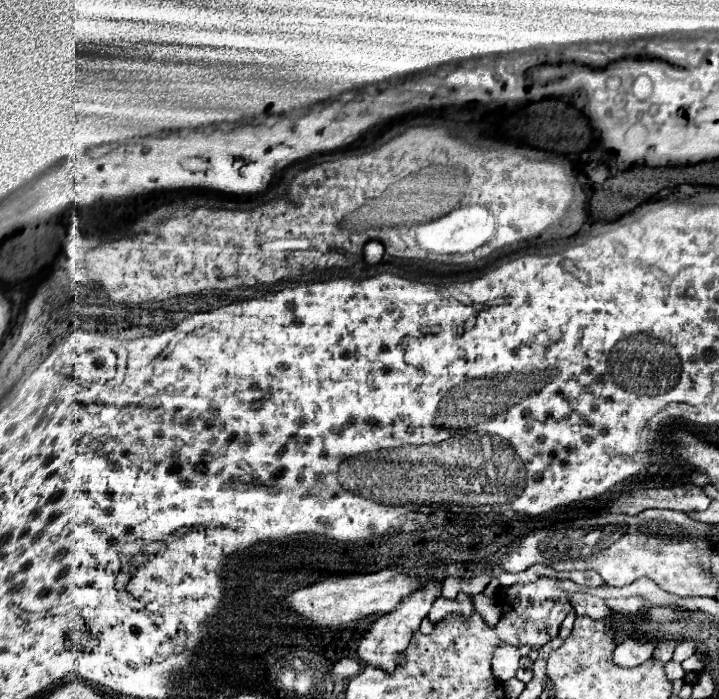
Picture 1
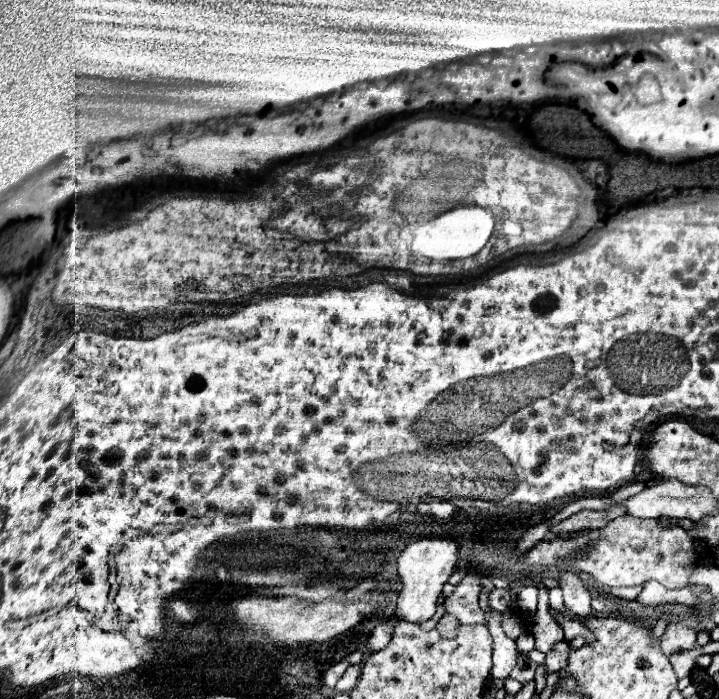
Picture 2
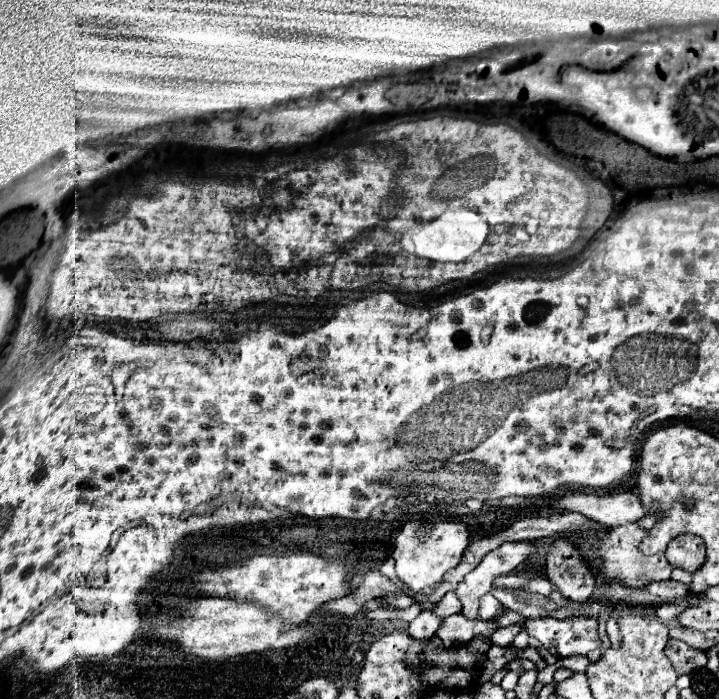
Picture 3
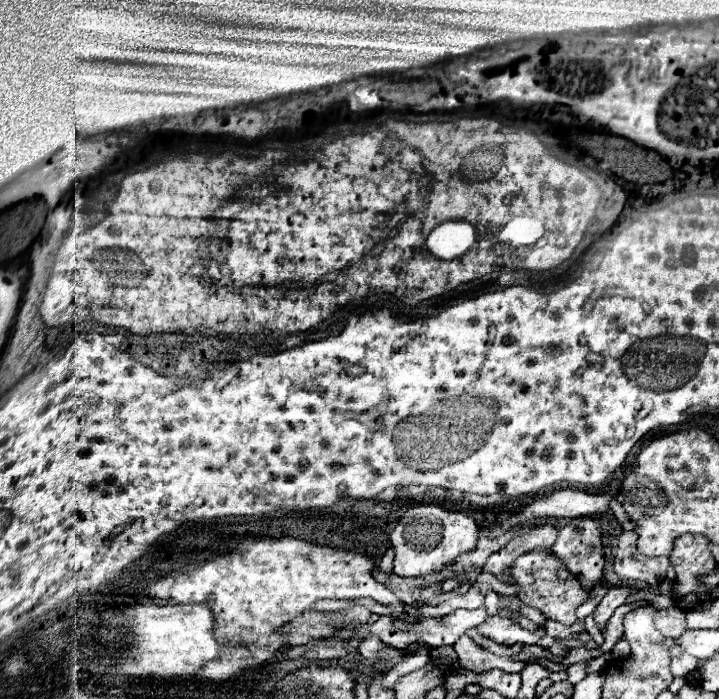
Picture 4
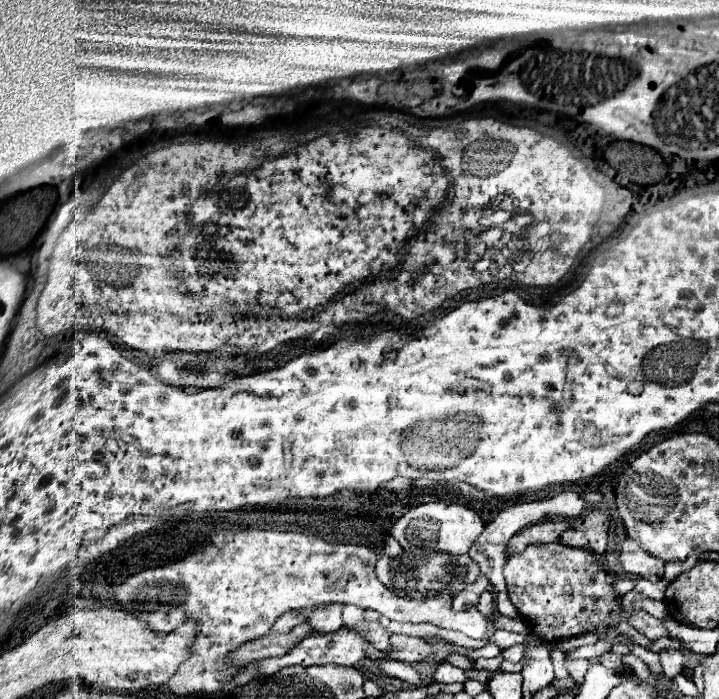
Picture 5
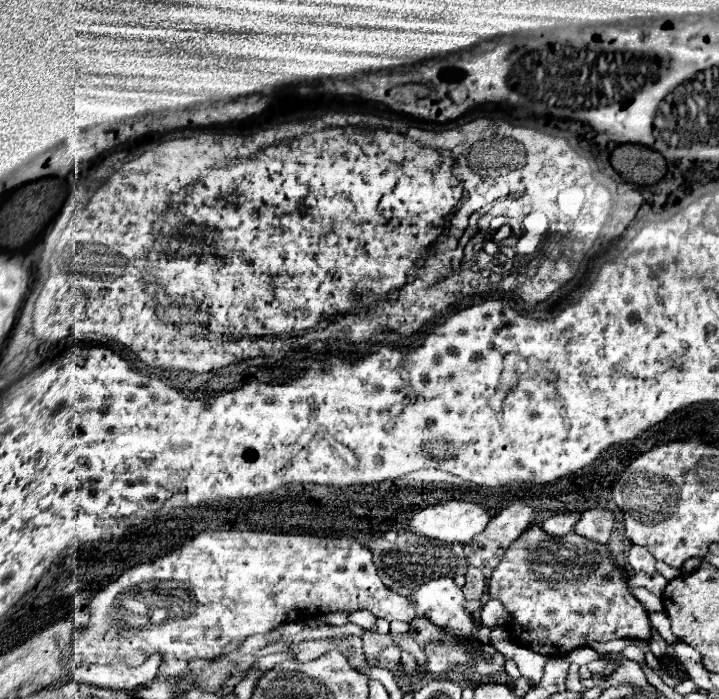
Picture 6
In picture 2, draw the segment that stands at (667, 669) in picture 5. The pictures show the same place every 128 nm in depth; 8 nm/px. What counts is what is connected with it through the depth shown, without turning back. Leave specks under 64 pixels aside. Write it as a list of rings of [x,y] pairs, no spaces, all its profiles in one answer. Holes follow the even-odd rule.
[[[682,650],[682,652],[676,652],[676,654],[670,656],[670,664],[672,664],[672,668],[674,668],[674,672],[676,672],[678,678],[688,676],[688,672],[694,666],[694,658],[698,654],[700,654],[698,650]]]

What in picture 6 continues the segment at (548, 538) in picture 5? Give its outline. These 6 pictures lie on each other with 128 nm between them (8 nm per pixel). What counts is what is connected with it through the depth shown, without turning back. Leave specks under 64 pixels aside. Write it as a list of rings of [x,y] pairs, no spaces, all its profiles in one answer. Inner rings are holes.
[[[556,514],[548,520],[544,520],[542,528],[552,536],[564,536],[564,534],[572,532],[576,520],[578,520],[578,514]]]

